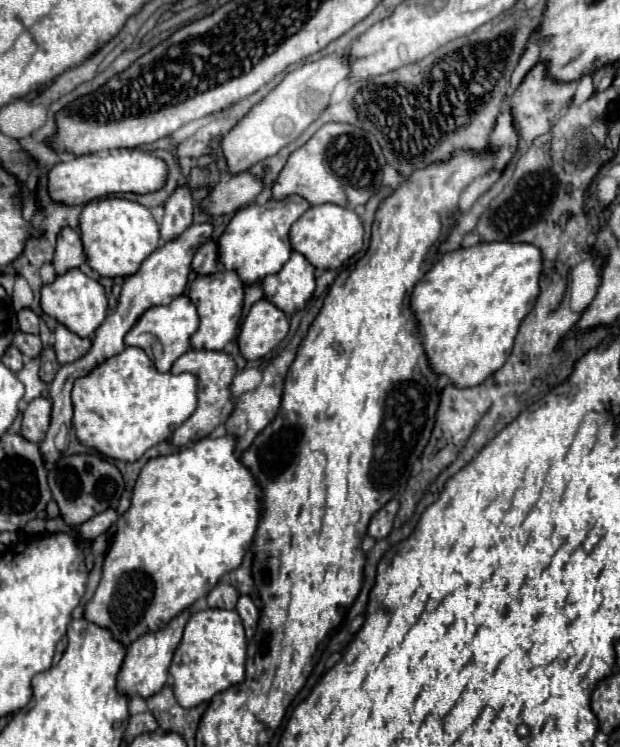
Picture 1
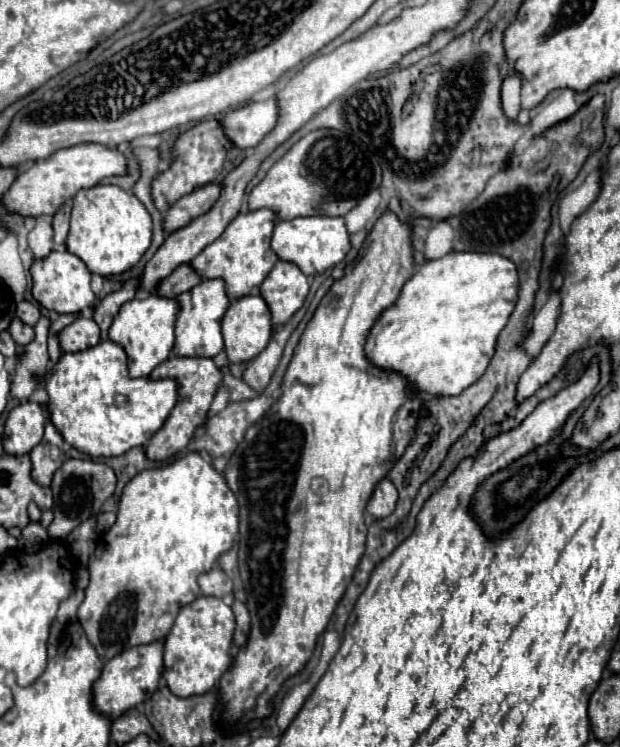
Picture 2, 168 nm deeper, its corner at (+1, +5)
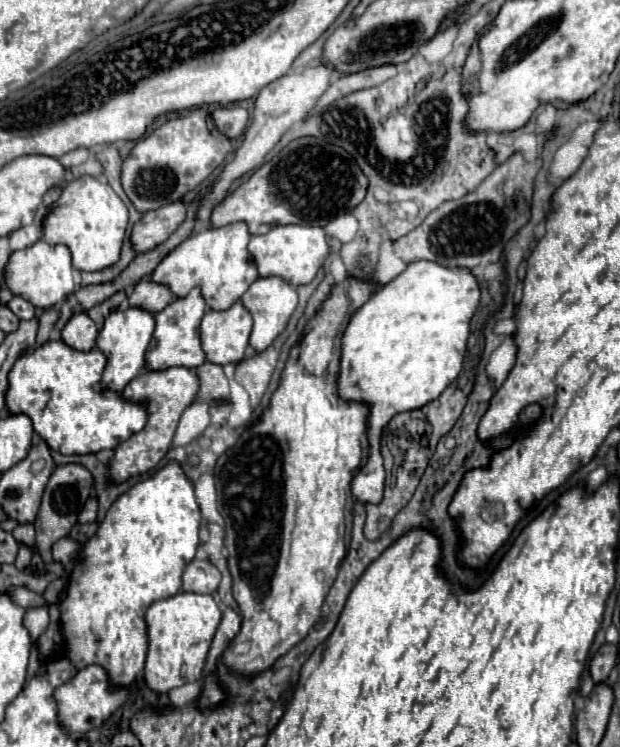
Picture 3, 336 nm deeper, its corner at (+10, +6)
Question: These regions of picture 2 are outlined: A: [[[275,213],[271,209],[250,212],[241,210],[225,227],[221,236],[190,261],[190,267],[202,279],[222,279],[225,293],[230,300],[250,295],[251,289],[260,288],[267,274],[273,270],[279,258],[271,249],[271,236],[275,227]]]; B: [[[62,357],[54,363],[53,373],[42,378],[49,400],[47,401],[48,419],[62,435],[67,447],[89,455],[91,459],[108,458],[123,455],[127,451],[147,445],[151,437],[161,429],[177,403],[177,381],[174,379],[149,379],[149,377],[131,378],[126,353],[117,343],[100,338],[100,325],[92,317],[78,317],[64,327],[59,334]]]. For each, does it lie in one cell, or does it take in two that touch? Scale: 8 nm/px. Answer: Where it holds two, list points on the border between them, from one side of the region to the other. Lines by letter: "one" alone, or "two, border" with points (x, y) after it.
A: one
B: two, border (102, 340), (83, 350), (62, 352)

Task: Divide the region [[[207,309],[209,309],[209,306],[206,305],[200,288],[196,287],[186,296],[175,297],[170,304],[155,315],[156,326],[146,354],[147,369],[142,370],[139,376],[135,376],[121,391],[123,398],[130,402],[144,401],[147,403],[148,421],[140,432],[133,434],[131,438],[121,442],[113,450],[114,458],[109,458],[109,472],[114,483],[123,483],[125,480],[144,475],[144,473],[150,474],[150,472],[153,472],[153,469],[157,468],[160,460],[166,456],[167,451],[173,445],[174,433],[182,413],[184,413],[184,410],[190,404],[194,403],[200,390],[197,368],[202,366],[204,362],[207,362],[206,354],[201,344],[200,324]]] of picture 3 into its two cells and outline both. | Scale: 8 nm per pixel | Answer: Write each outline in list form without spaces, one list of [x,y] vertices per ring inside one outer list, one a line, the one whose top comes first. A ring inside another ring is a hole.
[[[196,287],[183,297],[175,299],[155,315],[156,326],[146,354],[147,369],[166,369],[174,366],[197,369],[206,361],[200,338],[200,324],[209,306],[200,288]]]
[[[185,366],[142,370],[139,376],[135,376],[123,388],[121,394],[126,400],[147,403],[148,421],[140,432],[133,434],[113,450],[114,458],[109,458],[109,472],[114,483],[123,483],[144,473],[150,474],[157,468],[160,460],[173,445],[174,433],[182,413],[197,399],[199,390],[200,380],[197,369],[185,368]]]

